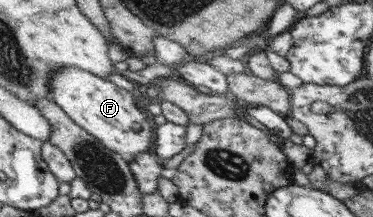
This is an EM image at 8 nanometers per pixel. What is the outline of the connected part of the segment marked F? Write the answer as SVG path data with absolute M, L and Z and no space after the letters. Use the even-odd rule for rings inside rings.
M62 68L49 79L49 88L54 103L65 111L74 123L85 129L90 136L114 153L130 161L139 153L148 151L155 141L152 116L142 108L140 100L124 88L116 86L106 78L80 68Z

